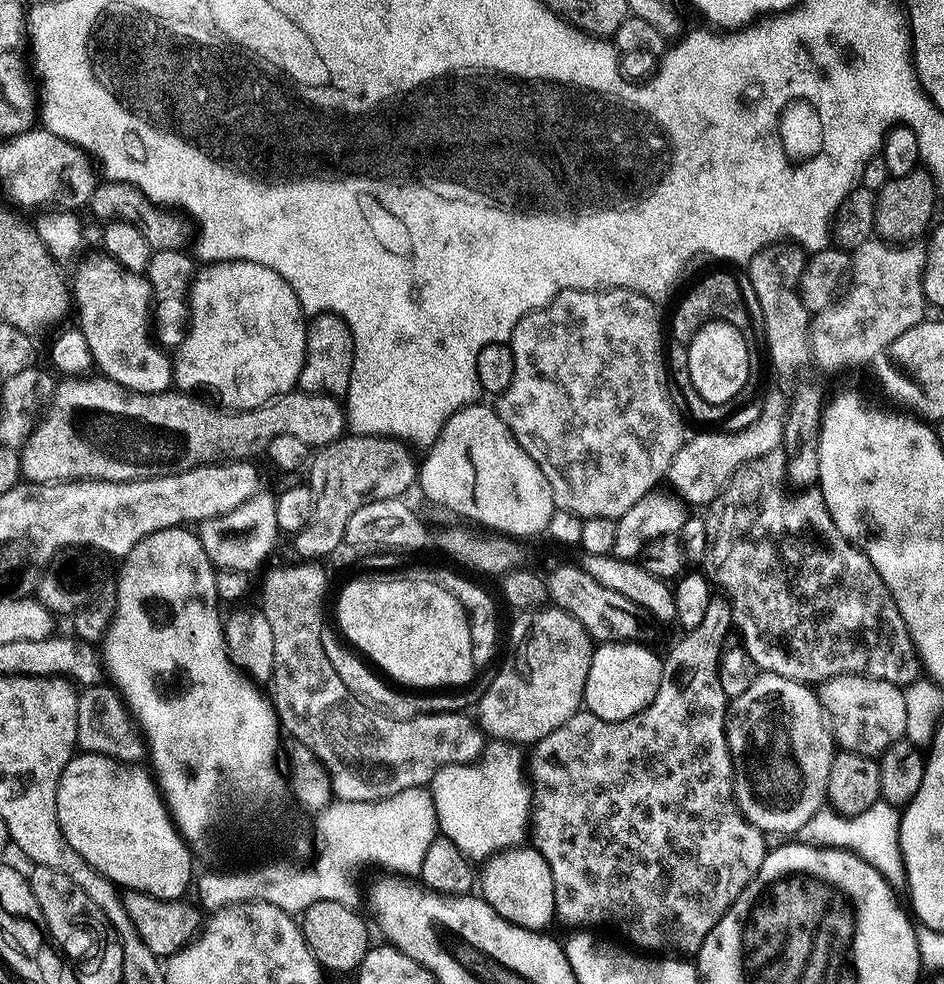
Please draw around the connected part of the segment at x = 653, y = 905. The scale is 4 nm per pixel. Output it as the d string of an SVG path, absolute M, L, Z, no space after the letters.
M695 628L681 635L681 640L663 657L664 673L660 679L654 698L638 714L625 720L603 720L594 713L581 710L571 716L558 730L546 734L546 738L537 740L531 749L532 757L526 760L526 776L530 781L530 840L549 863L553 875L553 888L556 895L557 921L569 924L572 930L584 926L587 920L596 924L609 924L617 928L622 935L628 936L633 949L647 950L660 954L663 948L669 948L672 954L699 953L702 942L714 930L717 922L724 917L726 910L740 897L736 892L704 892L704 880L712 880L712 872L720 872L720 880L736 880L736 884L747 884L740 880L740 872L751 880L762 866L766 855L764 848L765 833L750 824L740 813L732 794L732 759L728 753L728 739L724 736L724 722L728 715L729 697L725 696L720 681L719 653L721 644L706 636L705 629Z

